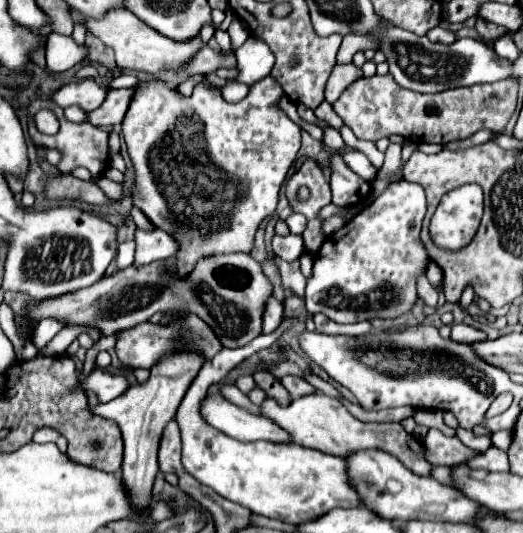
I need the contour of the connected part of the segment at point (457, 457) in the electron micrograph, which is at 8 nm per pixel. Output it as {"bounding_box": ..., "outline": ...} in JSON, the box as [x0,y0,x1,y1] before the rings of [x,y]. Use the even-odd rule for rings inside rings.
{"bounding_box":[424,428,476,466],"outline":[[[430,428],[428,436],[424,438],[424,456],[426,456],[426,462],[430,464],[442,464],[442,466],[454,466],[454,464],[462,464],[466,462],[470,456],[474,456],[476,452],[466,448],[460,438],[452,436],[444,436],[440,430],[436,428]]]}

